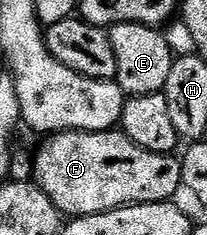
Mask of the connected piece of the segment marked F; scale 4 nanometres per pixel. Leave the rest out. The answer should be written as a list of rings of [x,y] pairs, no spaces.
[[[112,129],[110,131],[60,131],[57,135],[44,138],[43,144],[39,147],[39,152],[35,155],[35,175],[34,182],[39,184],[39,188],[43,190],[49,197],[49,201],[53,201],[53,205],[57,205],[57,209],[63,212],[67,217],[78,217],[80,215],[100,215],[106,211],[112,211],[118,207],[128,205],[138,205],[141,203],[166,203],[176,198],[175,194],[181,191],[183,187],[183,164],[174,154],[158,155],[149,149],[141,149],[141,145],[137,145],[122,130]]]

